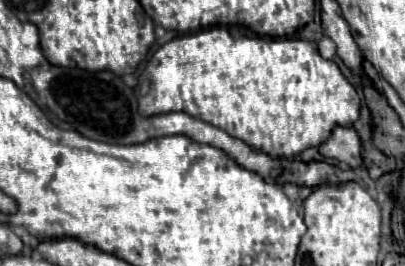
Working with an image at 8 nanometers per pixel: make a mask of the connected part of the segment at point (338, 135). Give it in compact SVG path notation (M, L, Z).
M337 126L331 132L331 138L319 146L319 152L325 158L335 158L351 168L365 168L365 162L361 158L361 138L353 128Z

